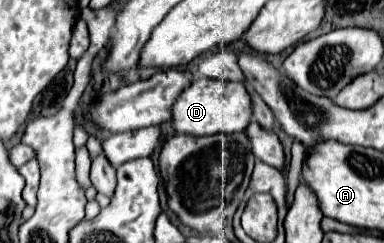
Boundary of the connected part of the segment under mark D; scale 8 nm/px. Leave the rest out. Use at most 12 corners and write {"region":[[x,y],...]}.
{"region":[[196,78],[172,104],[178,134],[242,132],[244,84]]}

